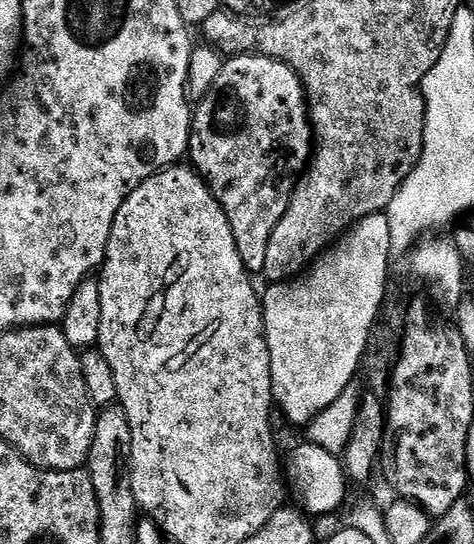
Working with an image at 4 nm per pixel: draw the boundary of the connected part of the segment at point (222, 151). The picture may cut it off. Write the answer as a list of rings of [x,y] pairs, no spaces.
[[[250,53],[226,58],[221,64],[219,77],[215,77],[215,85],[192,112],[188,158],[193,158],[192,166],[212,189],[223,213],[227,213],[239,257],[243,257],[245,270],[250,273],[264,272],[267,241],[271,241],[275,225],[279,225],[283,213],[287,213],[297,180],[311,158],[312,141],[309,105],[305,102],[303,85],[290,67],[271,57]]]

